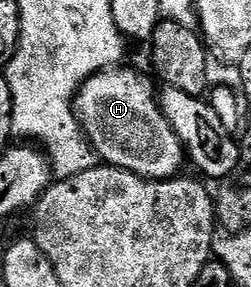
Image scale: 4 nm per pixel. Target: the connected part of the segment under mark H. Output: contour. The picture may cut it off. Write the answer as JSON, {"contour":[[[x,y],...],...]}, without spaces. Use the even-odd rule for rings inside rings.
{"contour":[[[114,67],[97,73],[77,90],[77,121],[106,165],[126,169],[147,181],[168,181],[182,172],[185,149],[171,123],[163,115],[154,82],[126,67]]]}

